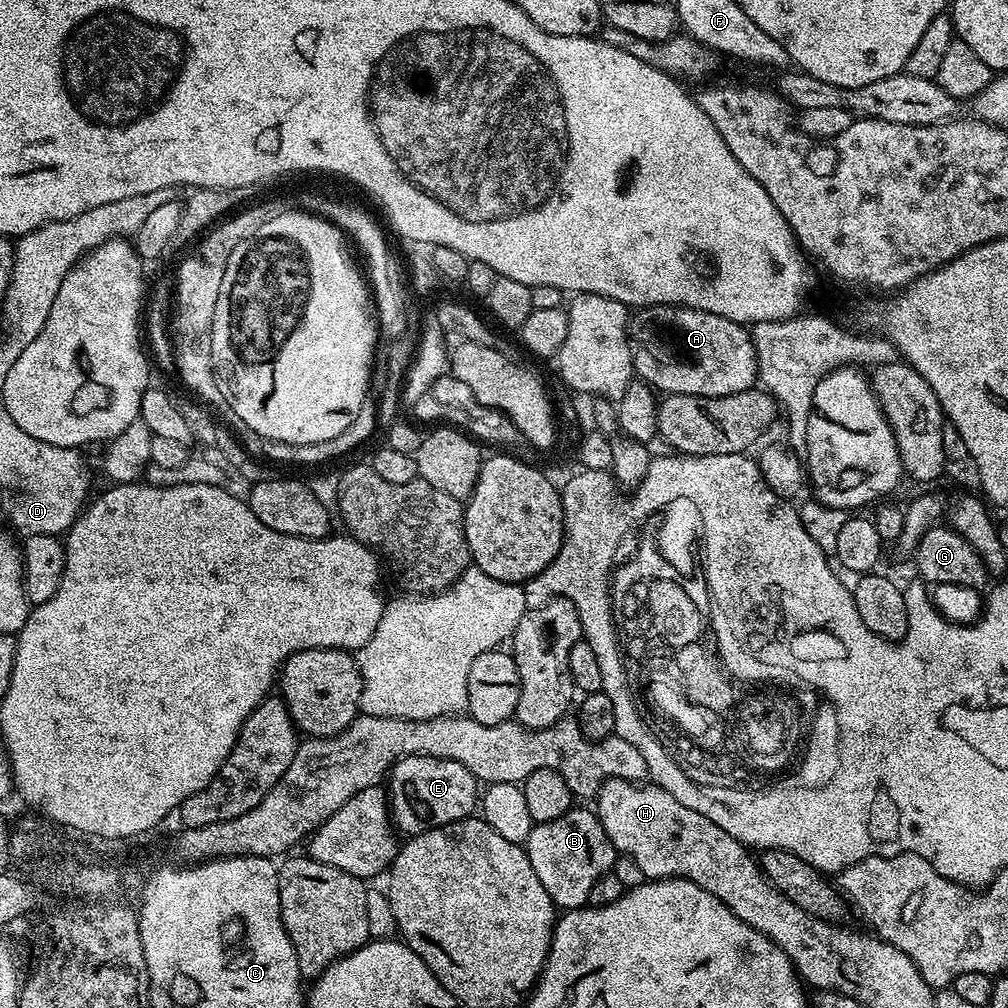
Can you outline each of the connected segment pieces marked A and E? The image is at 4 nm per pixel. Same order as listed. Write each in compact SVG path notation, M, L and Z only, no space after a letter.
M651 304L631 317L628 334L633 369L640 370L645 364L643 379L661 393L673 396L729 396L735 392L745 392L757 383L759 364L751 331L730 318L683 308L680 304Z
M426 756L402 758L386 777L386 795L395 831L404 832L405 837L410 837L443 824L465 820L467 816L471 816L477 811L478 788L476 792L476 787L478 787L476 777L460 762Z

